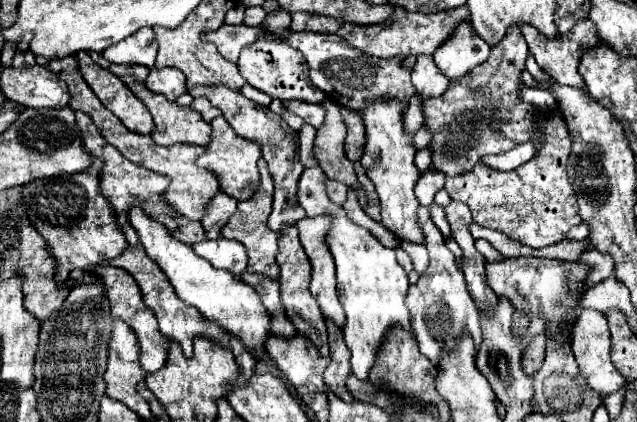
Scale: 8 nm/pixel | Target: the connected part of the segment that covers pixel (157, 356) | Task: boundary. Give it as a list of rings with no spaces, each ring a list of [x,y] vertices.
[[[112,266],[86,268],[84,272],[86,274],[96,274],[100,278],[100,282],[104,284],[106,298],[110,302],[112,316],[124,320],[132,328],[132,332],[136,334],[138,344],[140,344],[140,366],[146,372],[160,370],[164,366],[164,362],[166,362],[166,356],[168,356],[168,338],[158,330],[158,324],[156,324],[154,314],[148,312],[148,308],[142,304],[142,296],[140,296],[140,288],[138,288],[136,280],[128,272],[124,272],[122,268],[112,268]]]

